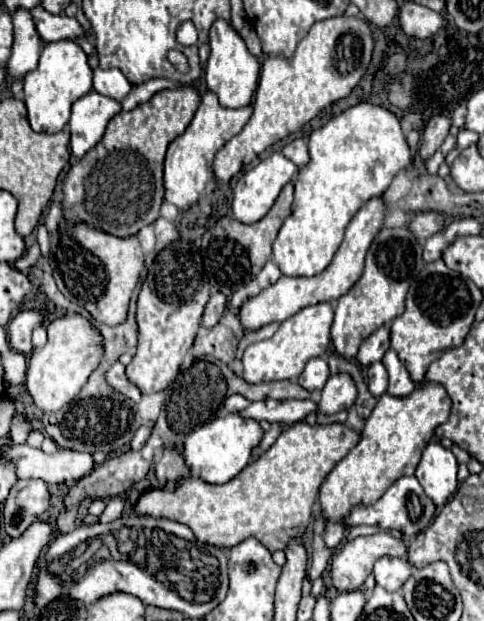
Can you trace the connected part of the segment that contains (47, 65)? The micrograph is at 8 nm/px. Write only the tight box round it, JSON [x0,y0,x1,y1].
[24,41,92,133]

